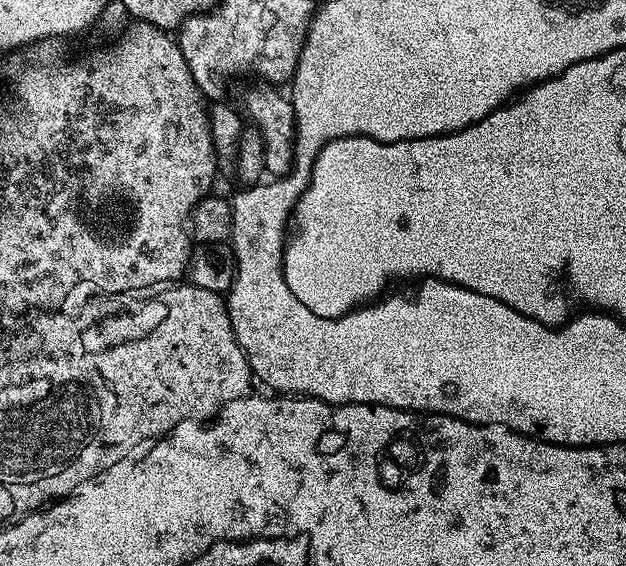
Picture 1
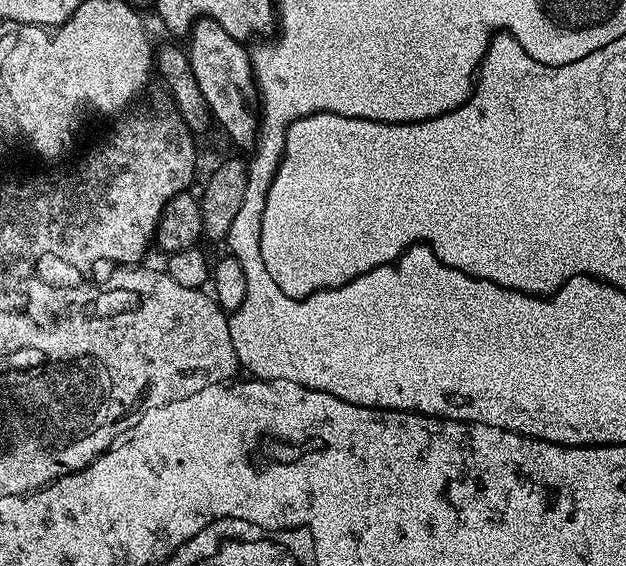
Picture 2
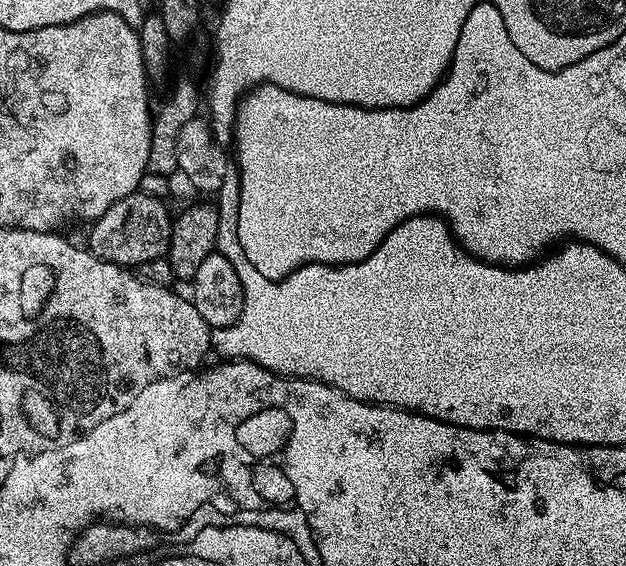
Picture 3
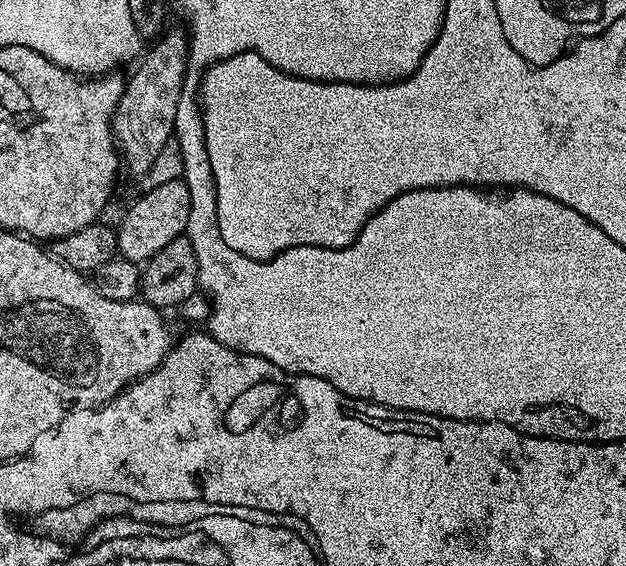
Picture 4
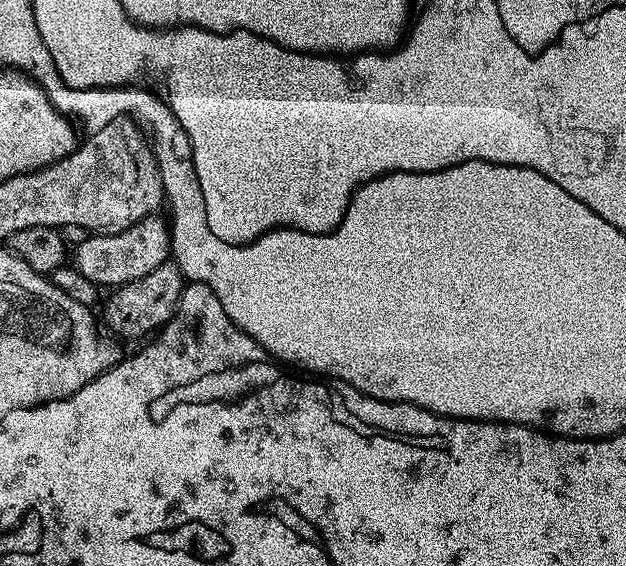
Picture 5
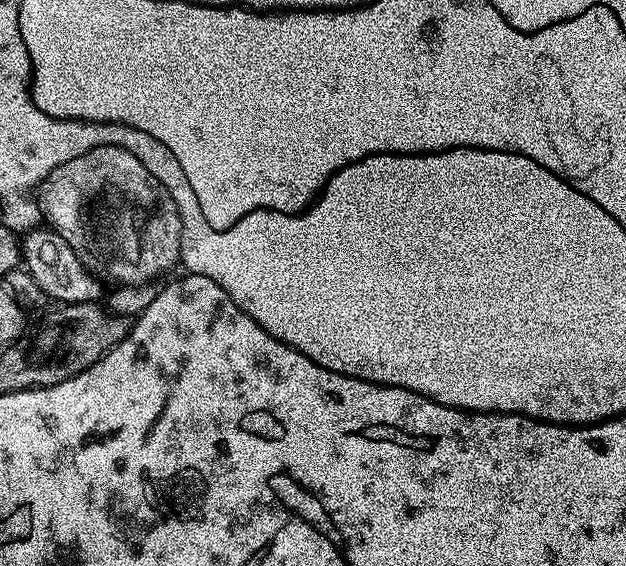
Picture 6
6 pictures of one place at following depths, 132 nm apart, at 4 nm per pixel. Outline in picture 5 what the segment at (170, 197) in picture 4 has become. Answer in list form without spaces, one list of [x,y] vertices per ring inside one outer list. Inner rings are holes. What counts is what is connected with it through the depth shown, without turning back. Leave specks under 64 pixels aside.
[[[153,214],[147,218],[135,223],[130,230],[119,231],[114,235],[89,235],[83,237],[84,240],[77,246],[74,252],[75,268],[88,278],[92,283],[97,284],[100,288],[117,288],[122,285],[137,281],[138,278],[145,277],[150,274],[158,266],[167,263],[171,255],[171,229],[167,223],[160,219],[159,215]]]

